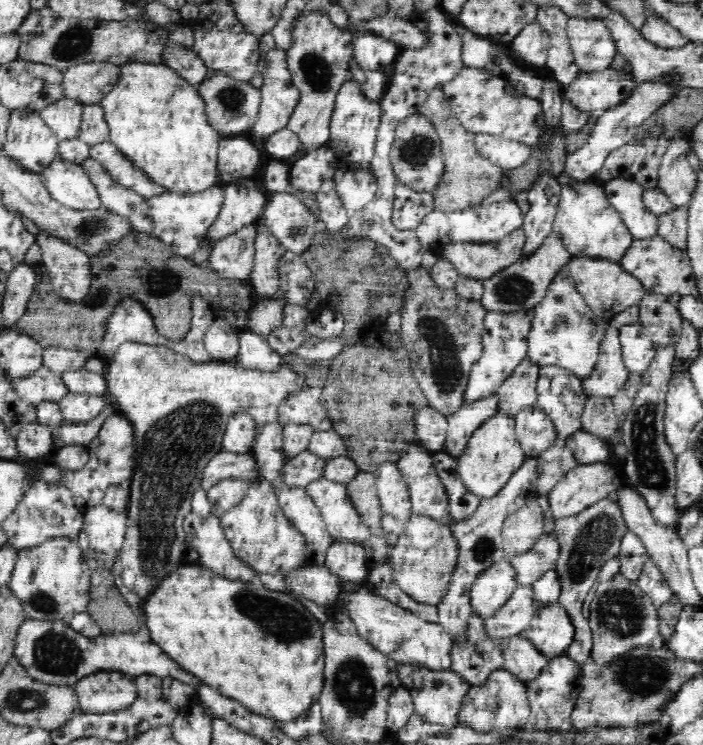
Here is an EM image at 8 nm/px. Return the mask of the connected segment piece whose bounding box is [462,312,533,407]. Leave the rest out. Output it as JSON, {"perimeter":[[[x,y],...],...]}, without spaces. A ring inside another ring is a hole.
{"perimeter":[[[487,312],[483,319],[481,344],[483,352],[480,358],[474,361],[469,372],[466,388],[462,392],[462,405],[466,407],[488,400],[497,394],[498,389],[508,380],[515,368],[527,358],[527,337],[530,331],[532,313],[520,316],[507,316]]]}

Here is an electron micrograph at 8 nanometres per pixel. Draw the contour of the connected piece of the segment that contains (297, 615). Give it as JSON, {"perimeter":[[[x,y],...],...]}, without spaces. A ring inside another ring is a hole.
{"perimeter":[[[186,564],[165,578],[165,581],[153,592],[149,600],[145,602],[145,613],[152,641],[156,642],[170,658],[174,658],[184,668],[184,671],[188,670],[188,673],[192,673],[200,681],[217,690],[222,696],[242,703],[255,715],[270,719],[278,724],[289,723],[301,719],[313,705],[319,702],[326,682],[323,626],[317,622],[308,608],[304,607],[304,604],[300,603],[294,596],[290,597],[288,593],[267,589],[262,581],[246,582],[240,579],[226,578],[202,564]]]}

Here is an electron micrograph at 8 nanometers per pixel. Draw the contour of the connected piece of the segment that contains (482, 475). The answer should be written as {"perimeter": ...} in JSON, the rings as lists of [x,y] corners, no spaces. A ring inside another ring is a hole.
{"perimeter":[[[497,413],[470,437],[464,455],[458,460],[459,476],[470,494],[481,501],[490,500],[503,490],[526,459],[515,432],[515,418]]]}

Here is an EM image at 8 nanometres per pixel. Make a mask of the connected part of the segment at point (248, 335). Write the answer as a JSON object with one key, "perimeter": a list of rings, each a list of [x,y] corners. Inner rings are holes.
{"perimeter":[[[250,330],[239,333],[239,354],[236,357],[244,366],[262,370],[274,370],[282,361],[264,338]]]}

